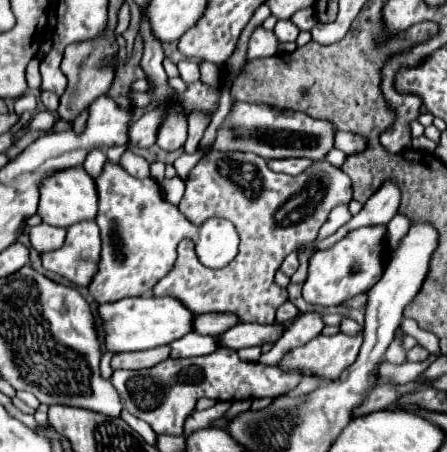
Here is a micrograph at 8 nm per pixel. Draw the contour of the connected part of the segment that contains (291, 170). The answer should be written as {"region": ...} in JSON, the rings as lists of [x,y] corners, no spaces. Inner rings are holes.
{"region":[[[268,160],[268,168],[274,170],[274,172],[284,172],[284,174],[290,174],[290,176],[298,176],[300,172],[304,172],[308,166],[312,164],[312,160]]]}

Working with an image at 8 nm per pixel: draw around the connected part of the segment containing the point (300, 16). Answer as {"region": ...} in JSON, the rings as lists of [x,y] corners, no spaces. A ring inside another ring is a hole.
{"region":[[[302,8],[302,10],[298,10],[290,20],[298,26],[298,30],[312,30],[312,26],[318,22],[314,8]]]}

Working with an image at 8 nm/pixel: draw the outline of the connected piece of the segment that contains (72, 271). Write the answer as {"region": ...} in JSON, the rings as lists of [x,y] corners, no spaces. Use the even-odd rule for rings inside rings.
{"region":[[[94,220],[72,224],[62,248],[44,252],[42,266],[56,272],[78,286],[88,286],[98,266],[100,230]]]}

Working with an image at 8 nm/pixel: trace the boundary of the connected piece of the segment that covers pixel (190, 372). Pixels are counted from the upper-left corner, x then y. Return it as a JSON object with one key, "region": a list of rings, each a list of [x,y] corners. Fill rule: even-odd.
{"region":[[[220,348],[214,354],[198,358],[168,358],[146,370],[114,370],[110,380],[130,414],[148,422],[156,434],[180,436],[184,420],[194,412],[198,398],[222,402],[274,398],[296,388],[302,376],[296,372],[282,372],[278,366],[244,362],[238,358],[236,350]]]}

